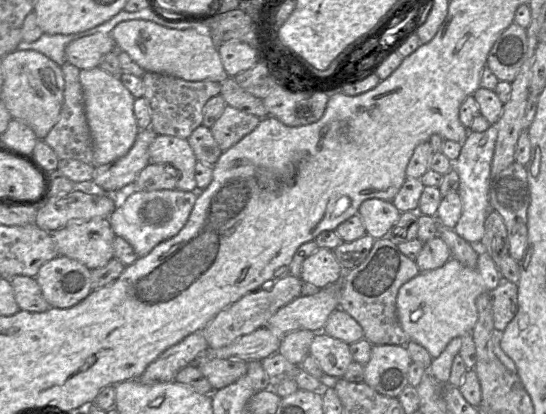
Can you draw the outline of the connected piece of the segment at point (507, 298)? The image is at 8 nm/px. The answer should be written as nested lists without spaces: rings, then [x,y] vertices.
[[[501,277],[499,285],[489,292],[494,328],[503,332],[518,311],[518,287],[516,283]]]

